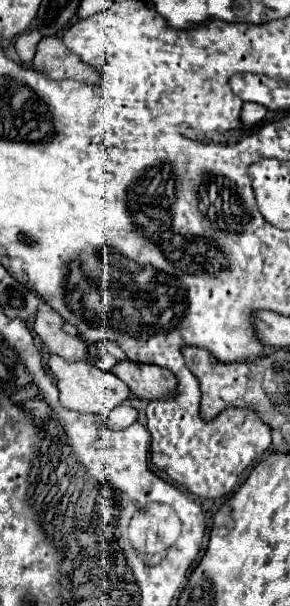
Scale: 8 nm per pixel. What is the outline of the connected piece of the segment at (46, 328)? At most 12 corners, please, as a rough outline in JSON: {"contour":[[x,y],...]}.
{"contour":[[57,311],[35,315],[35,333],[49,353],[89,359],[81,337],[67,335]]}

